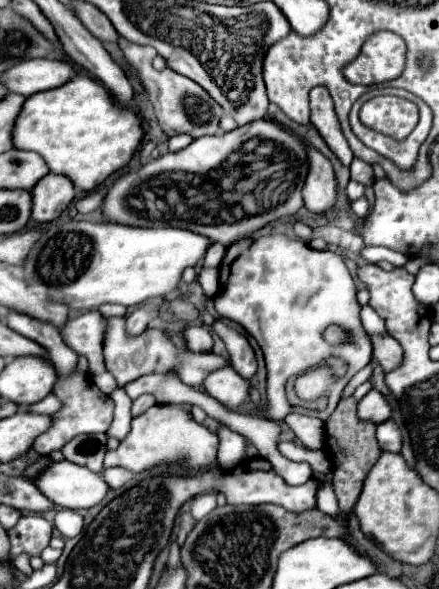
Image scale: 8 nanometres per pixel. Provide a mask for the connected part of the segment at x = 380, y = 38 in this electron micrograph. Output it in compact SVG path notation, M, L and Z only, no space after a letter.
M378 32L362 46L360 54L342 70L353 84L382 84L398 78L405 67L406 44L392 32Z

